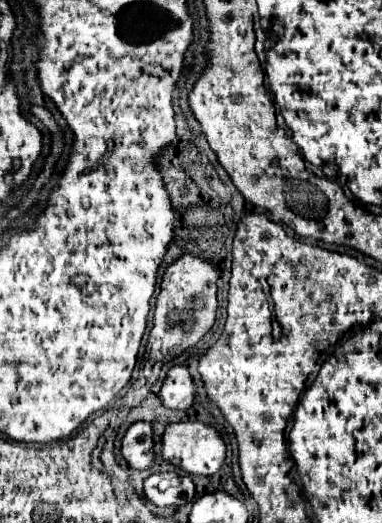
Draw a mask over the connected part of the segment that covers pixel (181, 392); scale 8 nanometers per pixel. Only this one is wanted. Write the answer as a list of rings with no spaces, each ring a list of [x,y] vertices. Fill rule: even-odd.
[[[173,367],[161,387],[161,401],[169,409],[189,409],[195,403],[195,387],[193,377],[189,375],[187,367]]]

